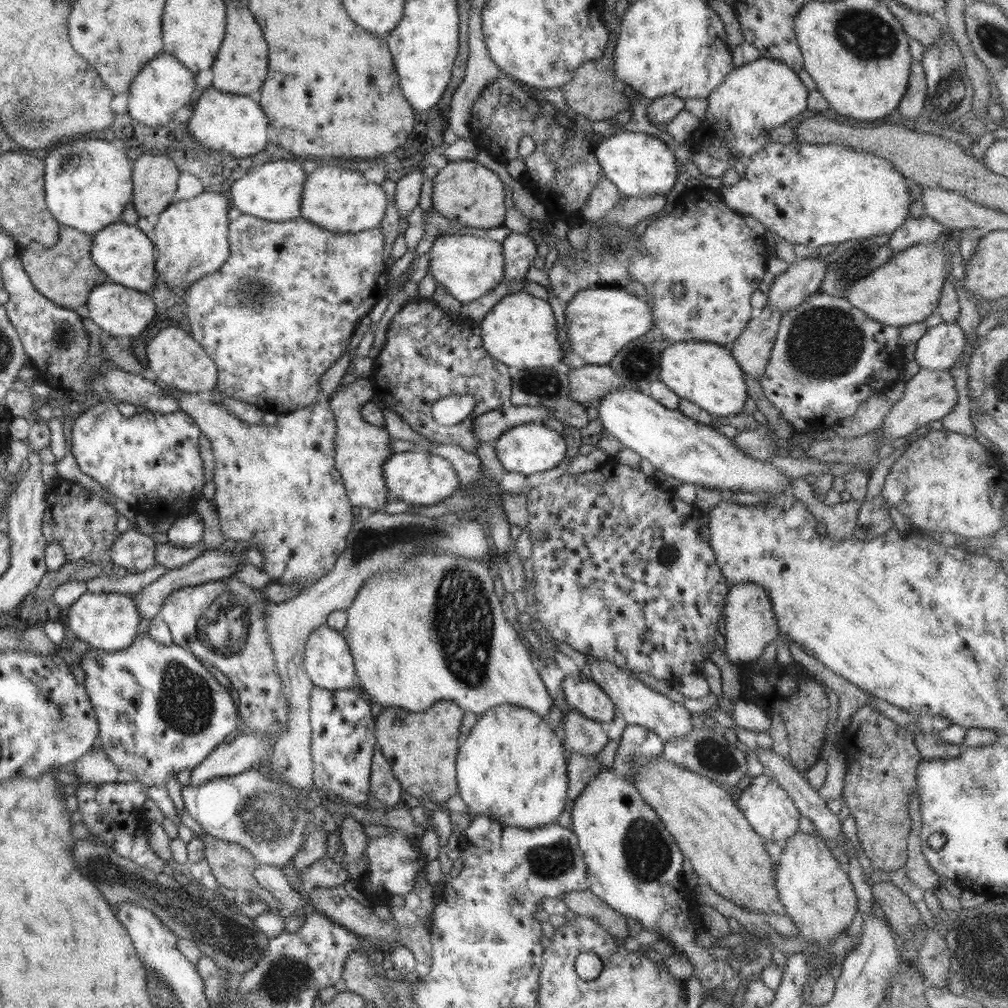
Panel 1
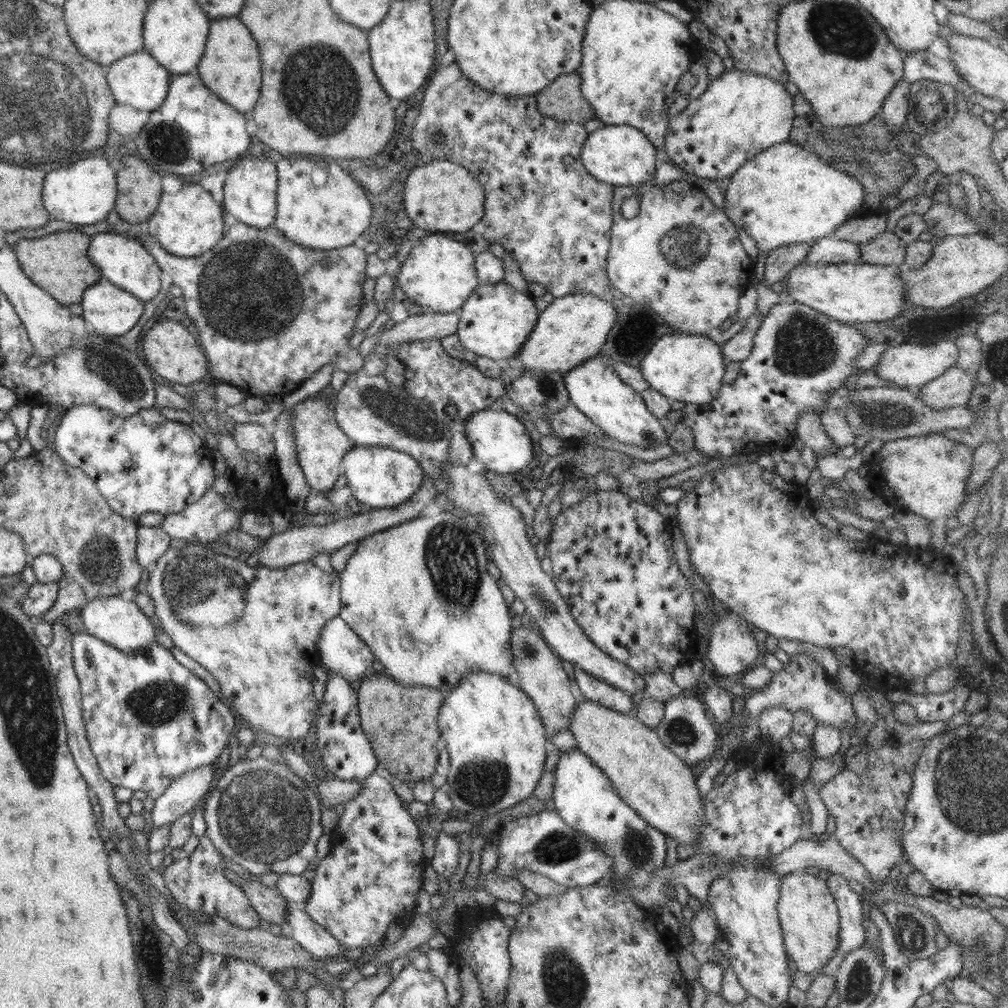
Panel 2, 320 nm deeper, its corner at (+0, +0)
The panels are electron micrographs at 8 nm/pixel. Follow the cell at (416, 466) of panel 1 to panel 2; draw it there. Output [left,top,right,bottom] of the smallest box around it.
[341,446,423,509]

